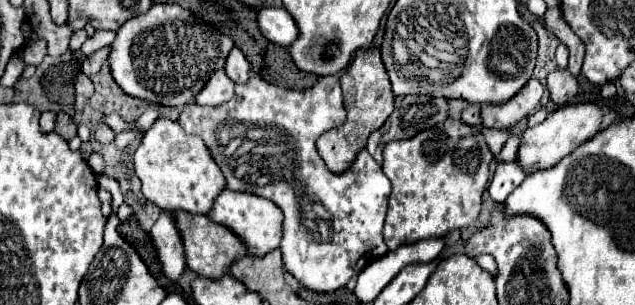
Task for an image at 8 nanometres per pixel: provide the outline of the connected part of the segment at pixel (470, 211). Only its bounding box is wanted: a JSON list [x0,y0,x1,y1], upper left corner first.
[383,119,493,251]

